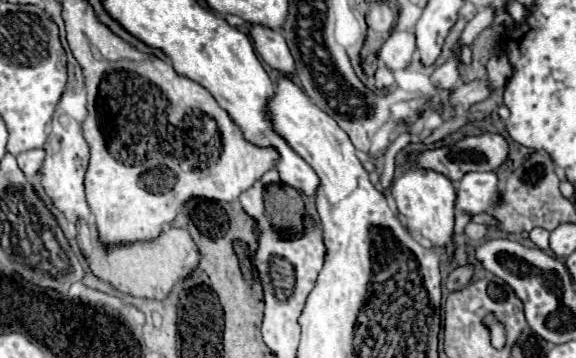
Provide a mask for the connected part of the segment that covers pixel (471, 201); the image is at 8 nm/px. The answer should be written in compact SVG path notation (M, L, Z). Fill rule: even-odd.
M466 173L456 183L456 209L466 213L484 213L498 197L498 177L496 173Z

